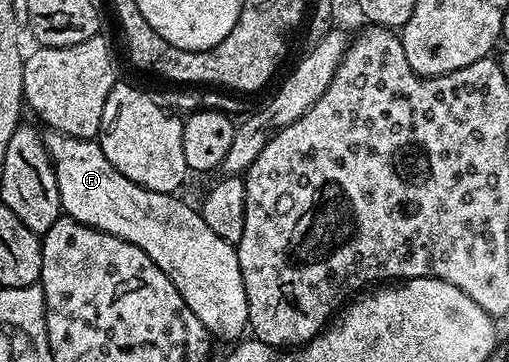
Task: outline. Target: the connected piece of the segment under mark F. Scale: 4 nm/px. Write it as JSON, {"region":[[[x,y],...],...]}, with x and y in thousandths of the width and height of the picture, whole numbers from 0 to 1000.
{"region":[[[104,359],[92,362],[86,384],[110,481],[122,583],[136,605],[275,680],[330,757],[369,856],[393,878],[415,931],[460,945],[477,925],[475,914],[485,914],[491,870],[468,688],[413,633],[383,566],[379,575],[363,564],[356,539],[291,525],[263,508],[259,492],[244,492],[204,436],[191,384],[151,387]]]}

